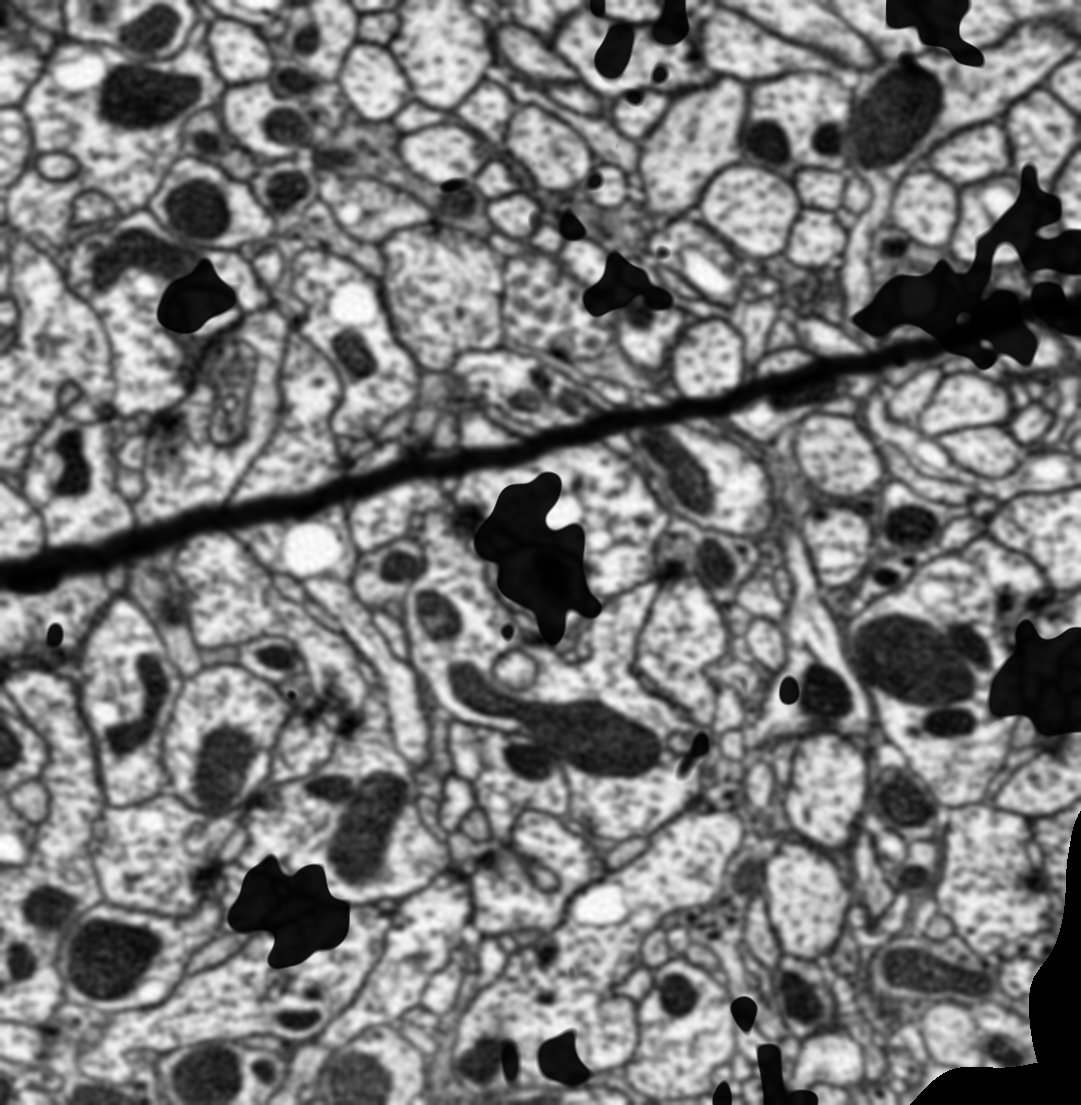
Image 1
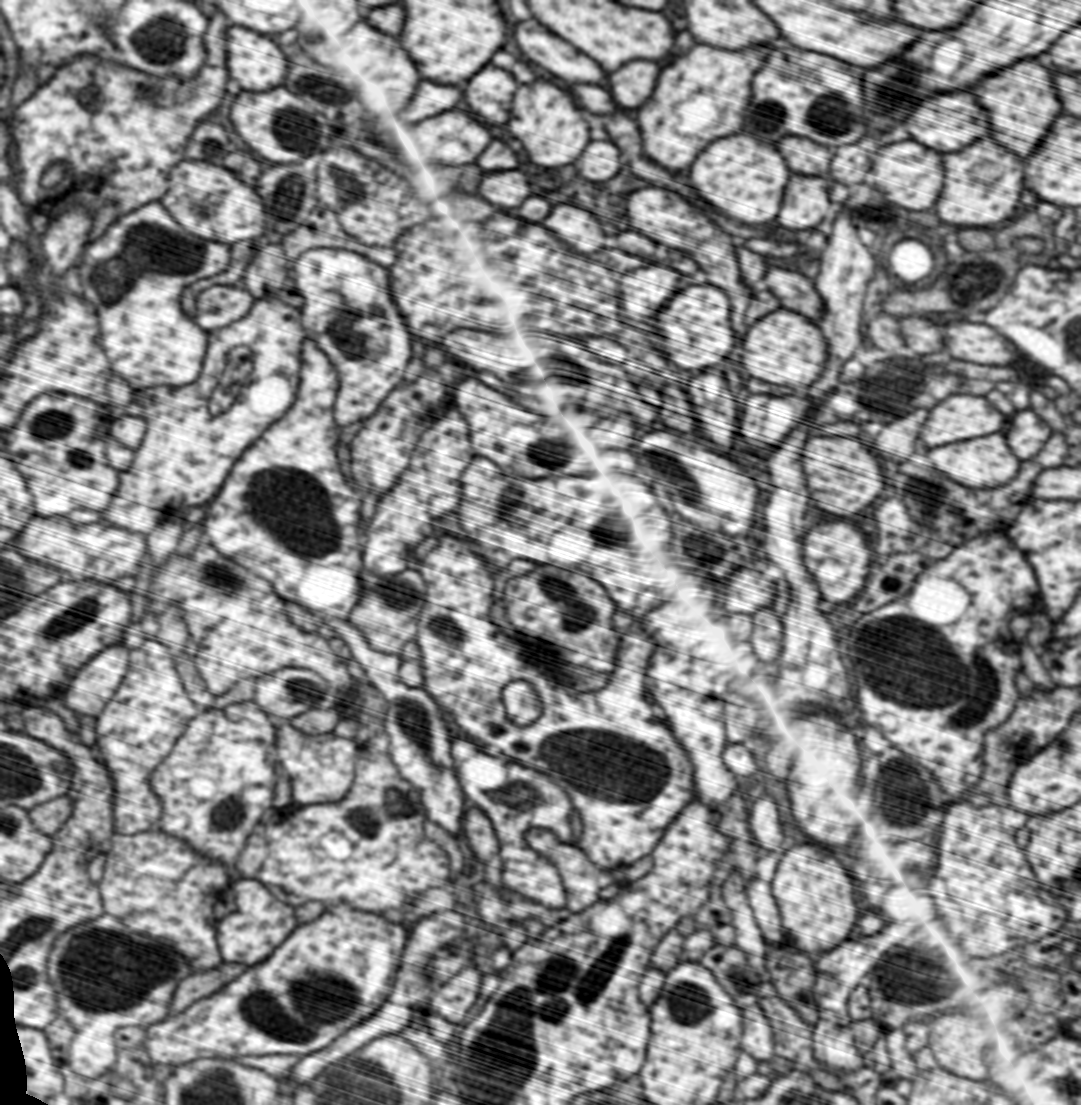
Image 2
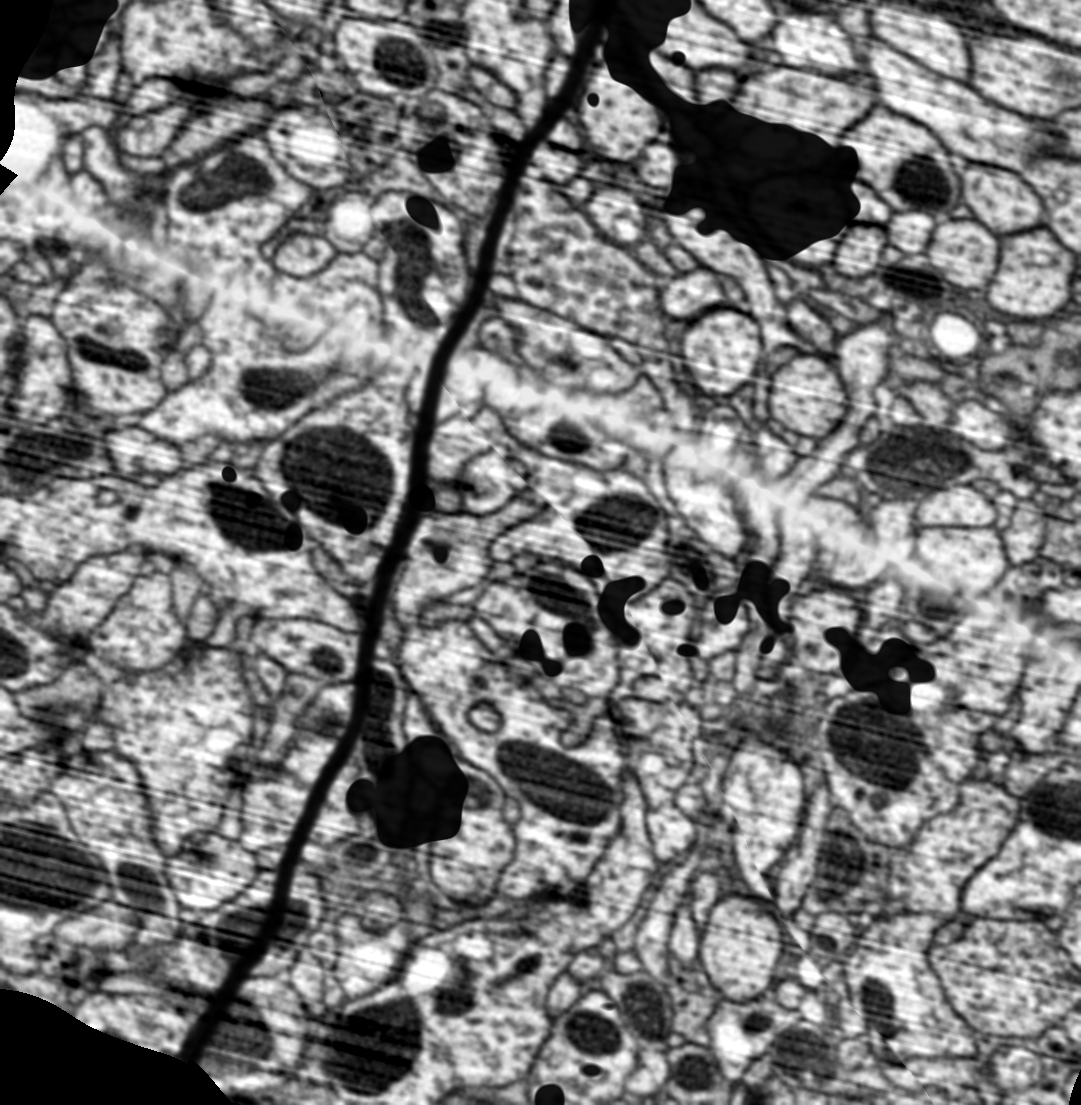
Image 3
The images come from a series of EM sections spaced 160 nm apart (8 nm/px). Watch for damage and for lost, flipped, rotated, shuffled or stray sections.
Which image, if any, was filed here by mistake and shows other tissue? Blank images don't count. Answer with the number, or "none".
none

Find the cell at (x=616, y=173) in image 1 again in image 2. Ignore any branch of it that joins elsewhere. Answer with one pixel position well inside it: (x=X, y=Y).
(x=600, y=161)

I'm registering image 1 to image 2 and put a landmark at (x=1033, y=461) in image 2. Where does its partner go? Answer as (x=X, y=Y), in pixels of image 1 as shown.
(x=1033, y=448)

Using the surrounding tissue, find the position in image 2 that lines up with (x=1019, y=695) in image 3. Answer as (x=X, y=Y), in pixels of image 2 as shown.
(x=1038, y=582)

